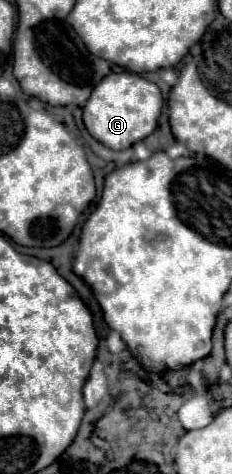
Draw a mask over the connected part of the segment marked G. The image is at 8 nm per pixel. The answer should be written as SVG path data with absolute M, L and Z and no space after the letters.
M128 71L110 73L94 87L94 93L86 101L84 125L88 133L102 145L110 149L128 149L156 129L160 111L162 111L162 93L152 81Z

